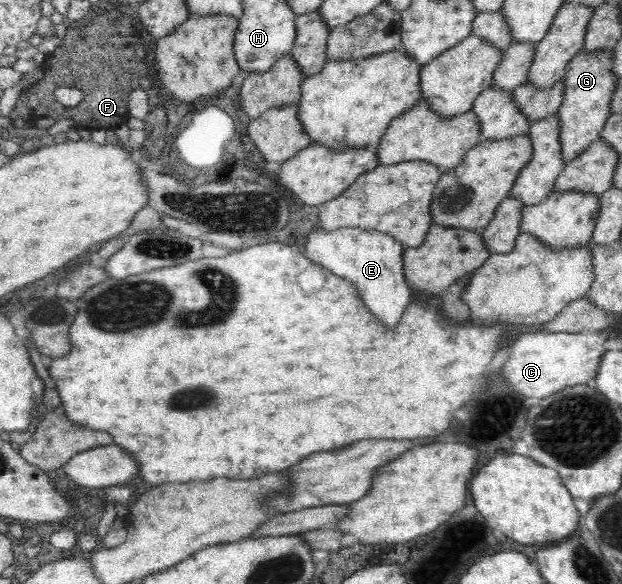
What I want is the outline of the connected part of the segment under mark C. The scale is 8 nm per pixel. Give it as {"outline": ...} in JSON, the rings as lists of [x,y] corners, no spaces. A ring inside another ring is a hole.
{"outline":[[[537,330],[535,333],[519,335],[506,348],[508,350],[508,362],[502,368],[504,380],[512,390],[516,390],[516,392],[520,392],[524,396],[536,396],[536,398],[544,398],[544,396],[548,396],[552,392],[562,390],[564,386],[586,384],[599,369],[600,359],[606,350],[604,342],[606,342],[606,336],[594,331],[580,331],[574,334],[569,332],[540,332]]]}

